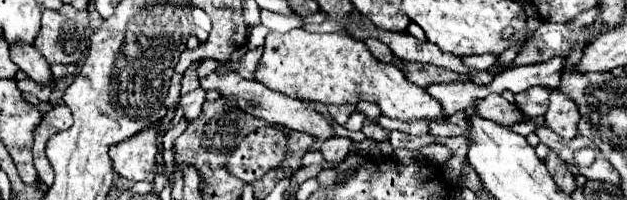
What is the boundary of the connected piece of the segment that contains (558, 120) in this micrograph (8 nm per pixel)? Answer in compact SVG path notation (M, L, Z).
M557 89L549 97L549 109L545 113L545 123L549 123L549 129L559 133L565 139L571 139L577 135L577 121L579 111L575 109L575 103L571 103L569 97L563 97Z

